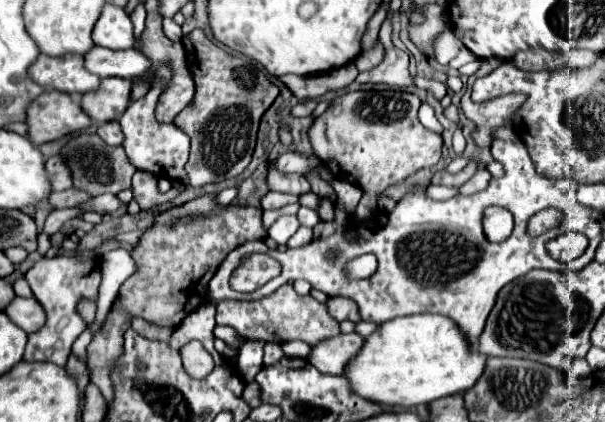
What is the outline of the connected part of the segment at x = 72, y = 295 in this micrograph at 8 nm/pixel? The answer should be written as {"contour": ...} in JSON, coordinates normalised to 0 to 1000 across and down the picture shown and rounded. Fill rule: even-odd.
{"contour":[[[91,607],[64,616],[45,649],[41,649],[58,706],[74,735],[78,763],[58,791],[48,791],[48,810],[38,839],[45,858],[88,858],[94,867],[107,867],[107,853],[117,839],[117,820],[127,796],[140,782],[137,754],[127,744],[131,706],[160,706],[167,640],[160,616],[131,621],[124,607]]]}

